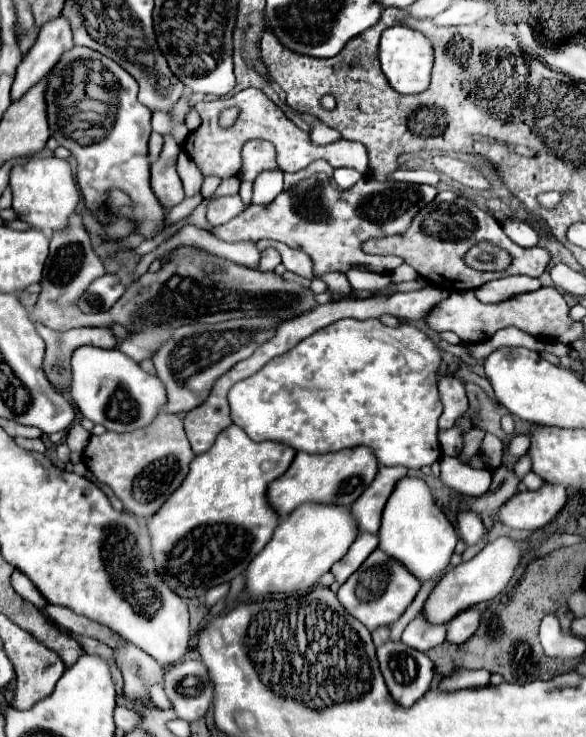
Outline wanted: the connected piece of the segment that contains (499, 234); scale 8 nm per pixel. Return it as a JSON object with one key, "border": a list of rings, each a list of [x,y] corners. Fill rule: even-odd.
{"border":[[[439,191],[437,197],[427,203],[411,221],[407,231],[401,235],[381,237],[381,239],[367,239],[361,249],[371,255],[399,255],[403,257],[421,277],[433,281],[435,285],[447,289],[447,291],[467,291],[477,289],[485,285],[487,281],[509,277],[509,275],[529,275],[529,277],[541,277],[545,271],[551,255],[541,247],[521,247],[513,243],[501,225],[485,211],[481,211],[475,203],[469,199],[453,193],[453,191]],[[479,239],[491,239],[495,245],[507,249],[513,257],[513,263],[499,273],[485,273],[485,271],[473,271],[463,263],[465,251],[475,245]]]}

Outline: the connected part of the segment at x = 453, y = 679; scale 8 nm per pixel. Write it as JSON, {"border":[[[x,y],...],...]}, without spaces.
{"border":[[[455,671],[451,677],[445,677],[441,679],[439,683],[439,689],[443,691],[455,691],[455,689],[467,689],[467,687],[483,687],[483,685],[489,685],[489,677],[491,673],[489,671]]]}

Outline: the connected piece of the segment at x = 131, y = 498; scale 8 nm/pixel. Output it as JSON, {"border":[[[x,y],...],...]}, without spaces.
{"border":[[[161,413],[147,429],[131,433],[105,431],[99,437],[91,437],[83,451],[83,463],[97,477],[97,481],[109,485],[121,499],[127,513],[137,517],[151,517],[163,501],[181,485],[189,471],[189,463],[195,457],[183,431],[183,421],[177,415]]]}

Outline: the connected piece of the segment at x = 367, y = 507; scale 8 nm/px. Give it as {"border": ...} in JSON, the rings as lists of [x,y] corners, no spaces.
{"border":[[[379,467],[373,483],[351,505],[351,515],[357,519],[361,533],[377,533],[381,525],[381,511],[395,483],[407,473],[405,467]]]}

